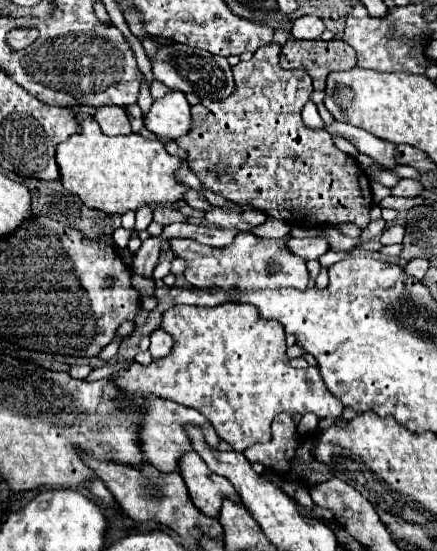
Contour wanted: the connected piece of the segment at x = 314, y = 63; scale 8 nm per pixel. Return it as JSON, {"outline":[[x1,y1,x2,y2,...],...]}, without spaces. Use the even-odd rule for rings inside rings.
{"outline":[[289,37,281,47,283,69,303,69,313,79,315,91,325,89,325,79,331,71,355,67,355,51,345,41,299,41]]}

